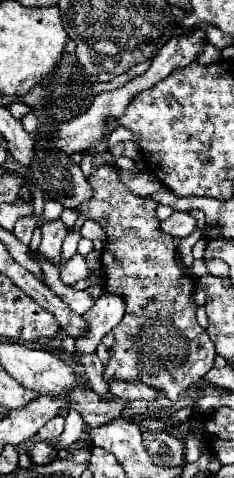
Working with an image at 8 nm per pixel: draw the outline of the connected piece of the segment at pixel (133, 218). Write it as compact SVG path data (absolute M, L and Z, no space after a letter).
M101 166L89 176L89 184L93 188L93 198L83 202L77 212L85 212L91 220L99 220L107 232L107 242L101 252L101 264L105 272L105 288L111 292L119 292L125 296L125 316L113 328L115 344L109 354L109 366L105 368L105 382L111 380L139 380L155 390L165 392L165 396L173 402L183 400L185 394L197 386L203 376L213 368L215 346L195 320L197 306L191 300L195 292L195 282L191 274L177 266L177 250L173 246L173 236L161 232L159 220L155 216L157 202L151 198L135 196L121 180L119 172L113 166Z

